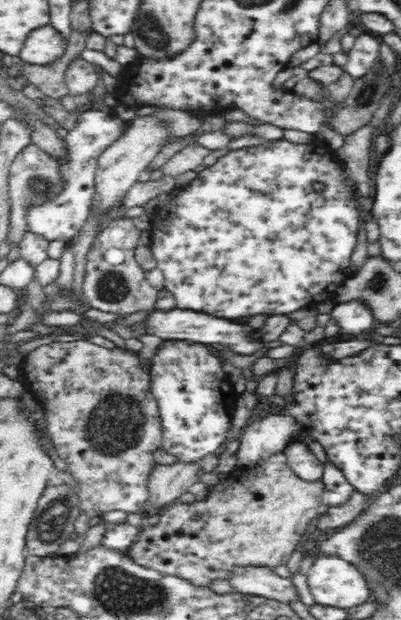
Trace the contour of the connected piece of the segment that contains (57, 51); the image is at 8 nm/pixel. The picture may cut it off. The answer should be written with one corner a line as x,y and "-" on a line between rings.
52,26
34,31
28,41
19,57
32,65
50,65
61,61
70,47
68,36

